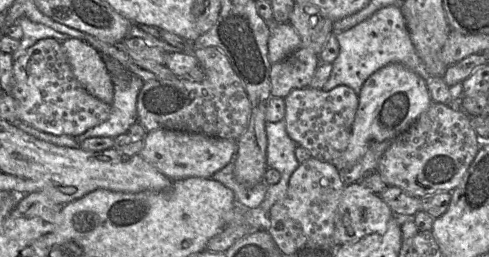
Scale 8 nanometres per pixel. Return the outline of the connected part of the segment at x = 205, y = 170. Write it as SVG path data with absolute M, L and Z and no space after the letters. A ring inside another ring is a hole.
M157 129L147 132L140 152L146 161L171 180L189 177L211 178L232 161L237 153L237 140L223 139L180 130Z

